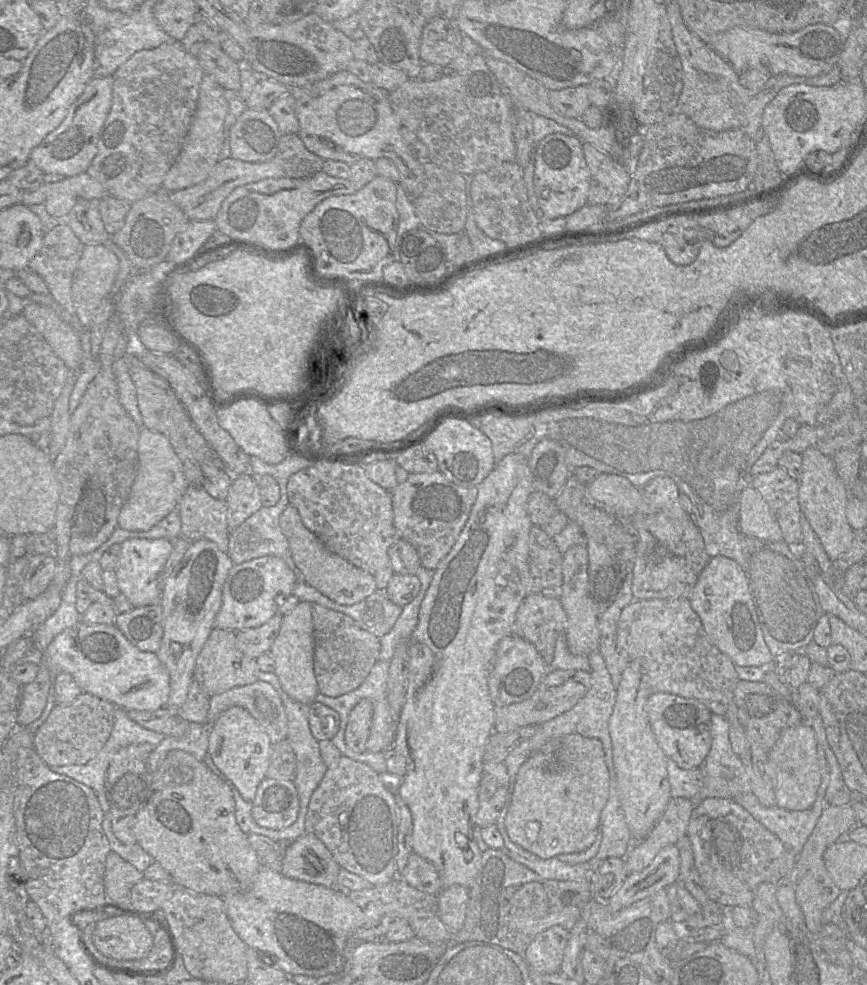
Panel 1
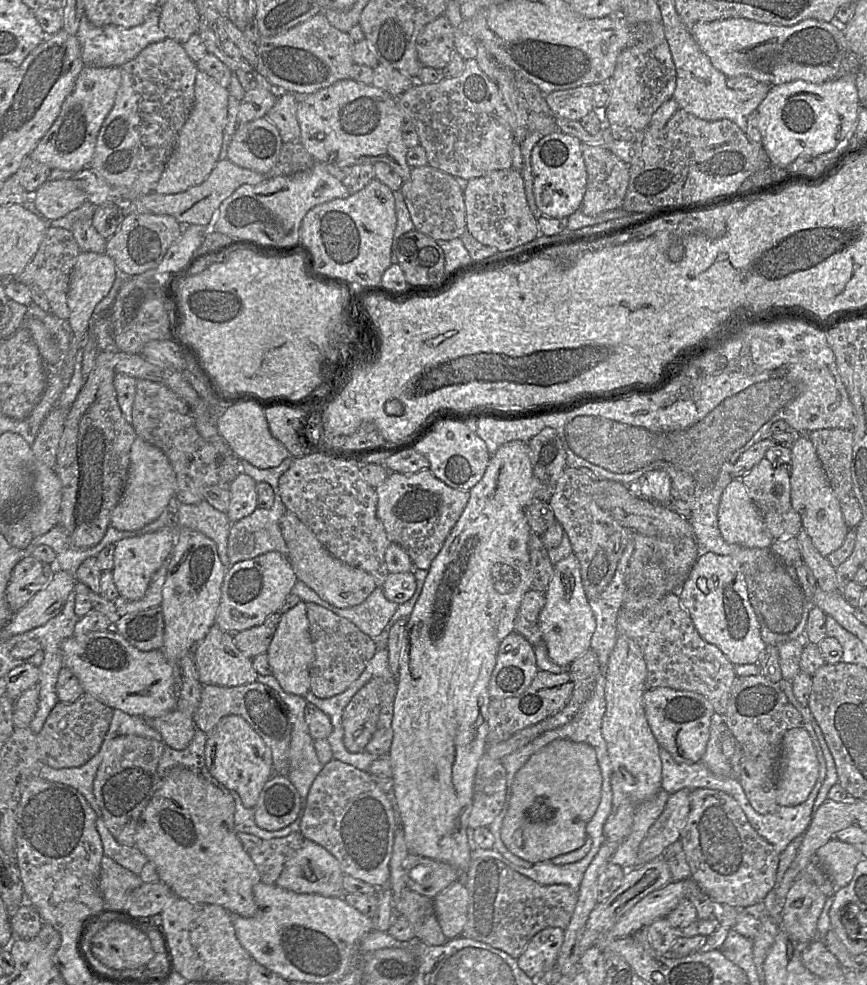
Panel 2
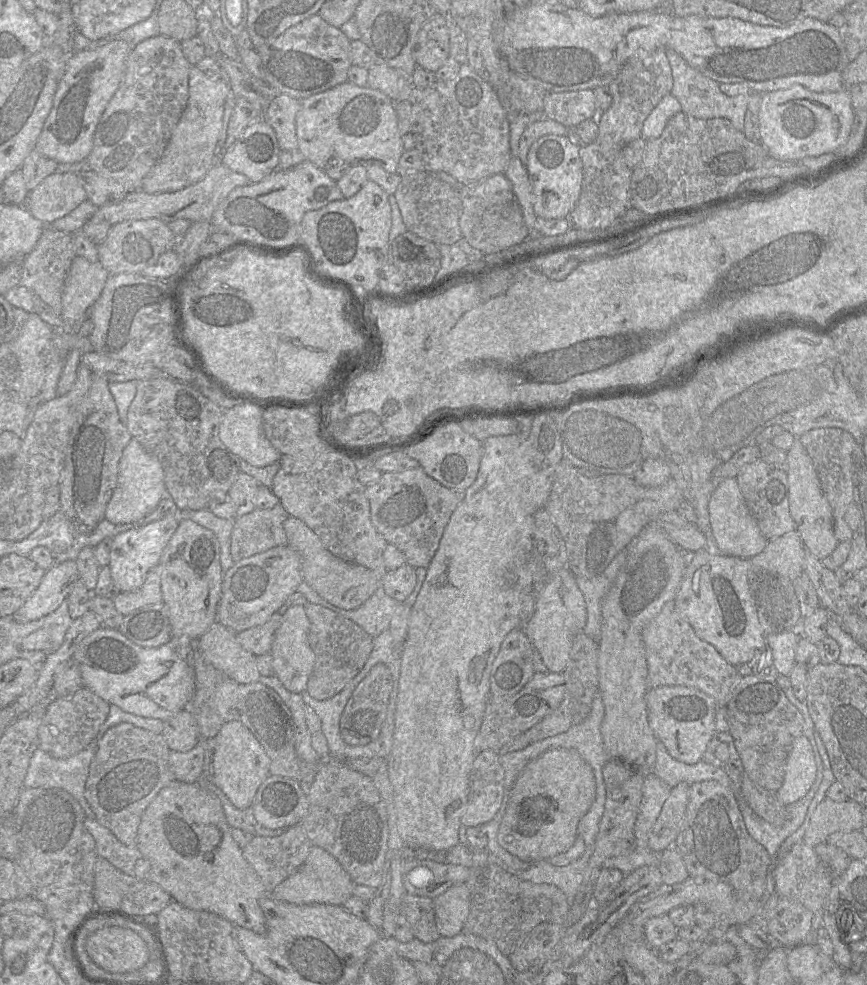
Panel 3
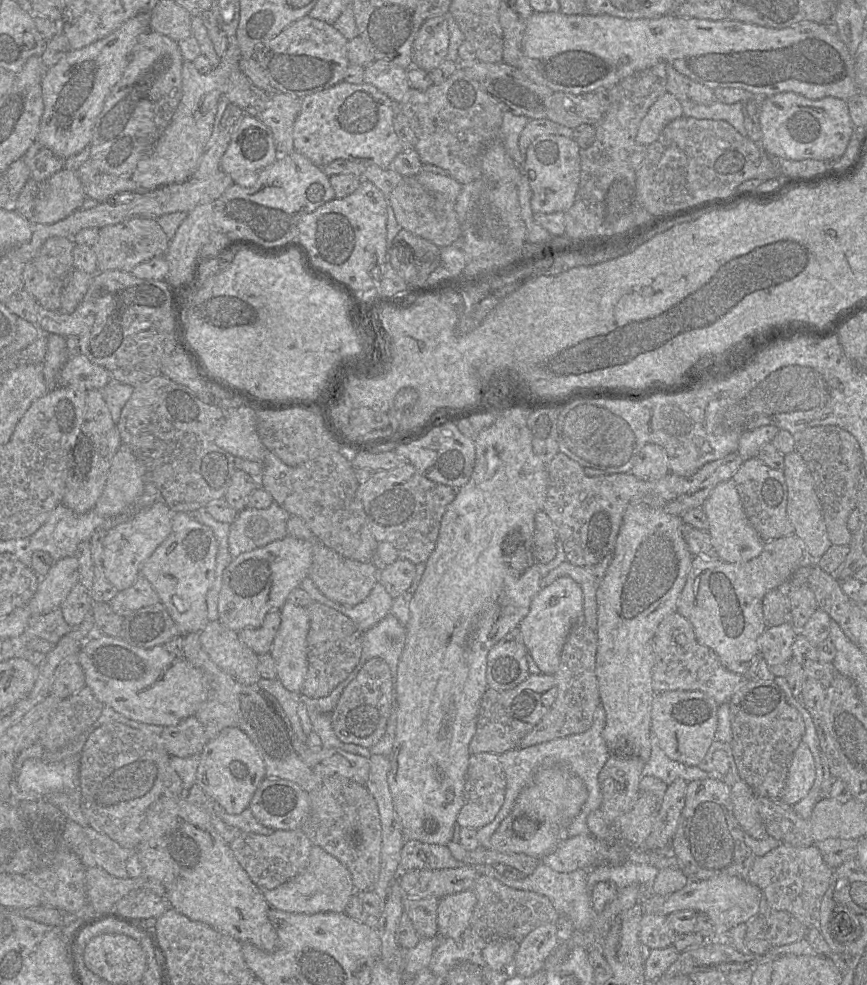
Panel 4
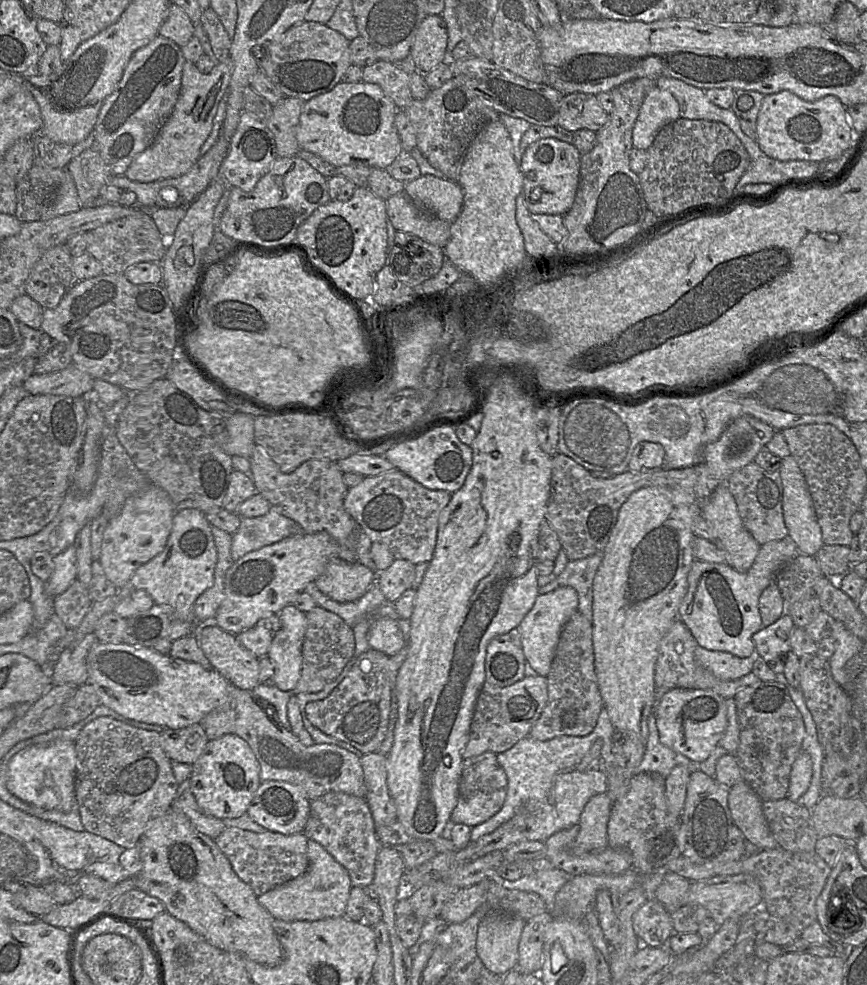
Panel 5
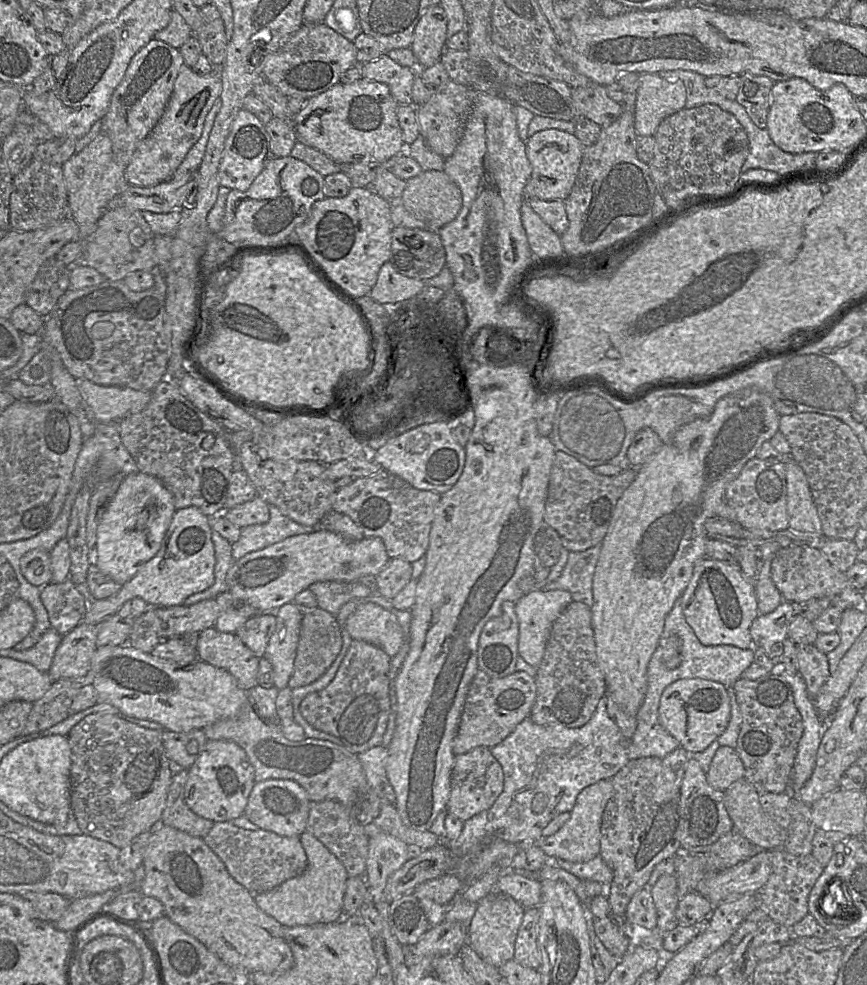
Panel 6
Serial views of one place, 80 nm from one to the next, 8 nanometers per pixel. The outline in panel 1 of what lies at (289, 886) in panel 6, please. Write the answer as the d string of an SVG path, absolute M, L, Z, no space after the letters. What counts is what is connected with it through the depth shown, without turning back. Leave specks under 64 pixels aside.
M306 833L285 850L281 873L290 879L336 888L340 869L324 843Z

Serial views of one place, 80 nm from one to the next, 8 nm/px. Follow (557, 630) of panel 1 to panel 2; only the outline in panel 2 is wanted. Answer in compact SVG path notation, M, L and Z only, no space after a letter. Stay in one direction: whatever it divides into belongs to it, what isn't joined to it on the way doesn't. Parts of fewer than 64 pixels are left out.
M529 589L522 599L515 618L515 631L533 646L543 644L538 619L544 603L544 593Z

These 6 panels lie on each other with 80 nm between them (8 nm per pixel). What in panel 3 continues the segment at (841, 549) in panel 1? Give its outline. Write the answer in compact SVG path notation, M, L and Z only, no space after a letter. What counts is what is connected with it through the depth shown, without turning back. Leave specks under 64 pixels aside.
M798 437L786 454L789 510L796 524L796 533L800 536L806 551L818 560L823 560L834 551L839 543L833 531L831 506L823 494L812 459Z

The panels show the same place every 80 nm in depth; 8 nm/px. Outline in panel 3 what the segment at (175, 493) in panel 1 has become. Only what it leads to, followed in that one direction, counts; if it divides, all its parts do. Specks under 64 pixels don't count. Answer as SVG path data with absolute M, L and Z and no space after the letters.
M131 439L119 462L118 482L107 504L105 520L116 525L136 523L157 508L165 492L167 491L161 463L136 439Z

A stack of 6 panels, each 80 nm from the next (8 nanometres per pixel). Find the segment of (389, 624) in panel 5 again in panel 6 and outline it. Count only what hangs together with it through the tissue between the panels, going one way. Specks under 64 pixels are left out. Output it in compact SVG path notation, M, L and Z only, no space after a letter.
M350 600L336 615L336 619L353 640L361 640L381 648L390 659L399 651L405 636L410 636L411 611L387 610L376 603Z

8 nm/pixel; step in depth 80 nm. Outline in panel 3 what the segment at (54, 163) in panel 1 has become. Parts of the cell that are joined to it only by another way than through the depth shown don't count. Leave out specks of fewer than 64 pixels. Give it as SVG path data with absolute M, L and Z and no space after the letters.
M111 38L90 49L71 52L66 60L64 71L53 97L53 103L45 120L35 149L42 155L57 163L74 163L86 161L93 147L95 130L99 120L113 95L120 86L131 46L120 38Z

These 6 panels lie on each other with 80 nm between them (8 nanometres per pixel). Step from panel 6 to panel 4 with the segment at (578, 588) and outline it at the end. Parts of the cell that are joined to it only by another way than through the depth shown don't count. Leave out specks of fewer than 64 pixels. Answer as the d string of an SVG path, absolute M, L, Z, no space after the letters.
M607 556L593 566L576 566L564 560L541 577L540 588L551 584L558 577L567 576L573 579L583 594L583 622L595 631L597 627L596 591L611 560L612 556Z

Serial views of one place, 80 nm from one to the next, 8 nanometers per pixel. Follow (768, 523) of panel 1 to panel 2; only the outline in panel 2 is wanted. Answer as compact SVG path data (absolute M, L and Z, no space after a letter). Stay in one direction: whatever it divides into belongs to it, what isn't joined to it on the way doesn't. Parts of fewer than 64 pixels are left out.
M733 479L722 492L718 527L723 539L730 544L769 548L775 541L741 479Z

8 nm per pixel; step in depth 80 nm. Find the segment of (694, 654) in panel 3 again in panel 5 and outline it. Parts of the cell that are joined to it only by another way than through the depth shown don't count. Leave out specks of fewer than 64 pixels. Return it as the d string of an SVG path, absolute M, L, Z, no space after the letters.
M676 618L666 635L660 641L658 647L655 663L655 685L658 691L671 689L712 690L726 700L729 698L733 699L741 688L756 684L757 682L762 682L753 672L735 680L722 680L716 678L710 671L703 668L696 661L694 655L696 646L698 645L691 632Z

